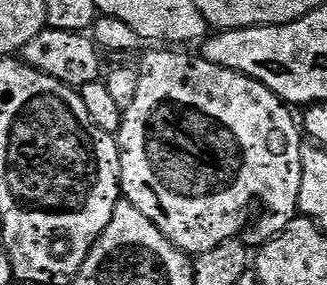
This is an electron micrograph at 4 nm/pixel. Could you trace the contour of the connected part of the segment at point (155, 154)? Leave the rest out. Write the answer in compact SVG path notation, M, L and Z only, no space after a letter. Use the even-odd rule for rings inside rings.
M158 47L155 53L150 53L143 59L142 65L140 64L140 72L138 74L138 86L136 87L136 99L132 99L132 107L128 107L122 114L122 125L118 128L116 134L116 140L118 142L118 150L120 151L120 183L122 184L122 197L128 203L132 203L132 207L136 207L136 211L140 211L140 215L145 217L155 225L159 231L169 239L177 249L181 249L183 253L187 255L197 255L204 251L212 251L212 247L220 247L220 243L225 241L232 241L236 239L236 231L240 231L242 223L244 223L244 213L246 213L246 207L244 203L248 203L246 199L250 197L250 205L252 203L258 203L258 197L268 197L270 201L298 201L300 195L300 159L302 158L302 151L304 148L304 133L300 128L299 122L296 117L293 117L291 106L287 105L281 97L278 97L270 88L264 83L260 83L256 79L251 77L245 77L243 73L237 73L231 69L221 69L216 63L208 63L200 55L194 57L190 54L190 51L175 51L170 47Z

